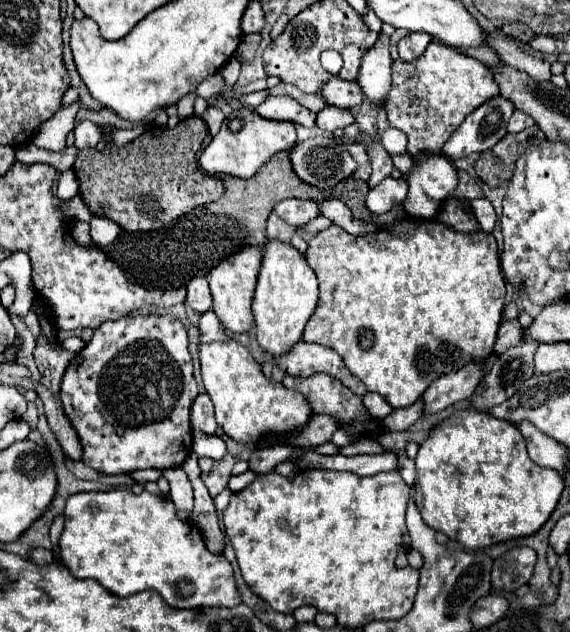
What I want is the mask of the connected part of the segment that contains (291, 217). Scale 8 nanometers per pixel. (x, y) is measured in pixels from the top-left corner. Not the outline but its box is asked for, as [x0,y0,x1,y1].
[275,198,319,226]

